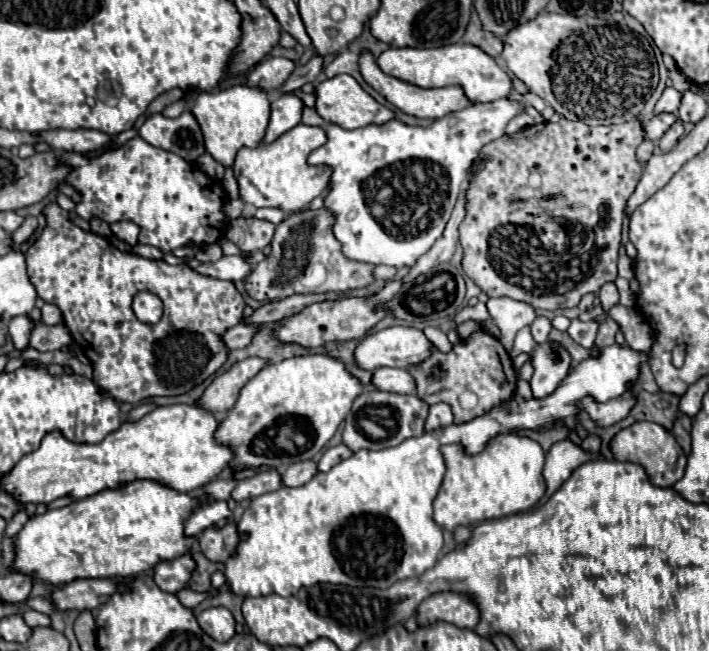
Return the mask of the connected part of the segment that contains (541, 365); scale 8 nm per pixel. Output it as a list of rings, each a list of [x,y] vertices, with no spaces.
[[[549,342],[537,344],[531,352],[531,364],[535,368],[533,378],[531,378],[531,390],[535,398],[545,398],[545,394],[553,392],[553,386],[565,378],[569,366],[571,366],[571,356],[567,352],[553,352],[553,346]]]

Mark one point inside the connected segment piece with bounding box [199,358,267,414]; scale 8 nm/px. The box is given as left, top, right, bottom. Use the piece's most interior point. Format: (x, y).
(221, 396)

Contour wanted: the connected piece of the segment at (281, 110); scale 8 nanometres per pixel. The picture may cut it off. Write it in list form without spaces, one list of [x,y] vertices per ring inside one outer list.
[[[281,94],[277,100],[273,100],[271,102],[271,122],[267,126],[263,142],[271,144],[281,134],[285,134],[287,130],[301,124],[303,108],[305,108],[305,104],[297,94]]]

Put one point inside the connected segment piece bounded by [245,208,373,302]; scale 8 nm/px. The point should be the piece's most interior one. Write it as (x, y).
(286, 272)

